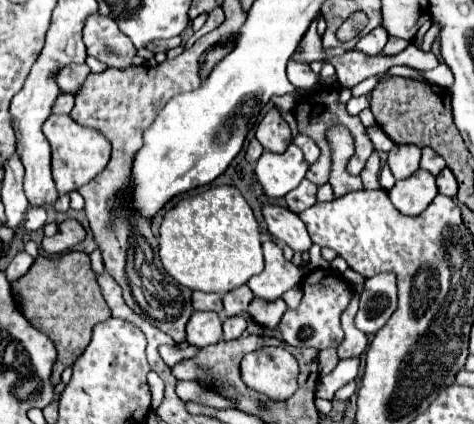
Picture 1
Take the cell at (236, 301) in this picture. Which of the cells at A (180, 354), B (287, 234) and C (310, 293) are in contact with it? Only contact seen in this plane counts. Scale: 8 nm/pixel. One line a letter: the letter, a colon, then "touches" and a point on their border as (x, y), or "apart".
A: apart
B: apart
C: apart

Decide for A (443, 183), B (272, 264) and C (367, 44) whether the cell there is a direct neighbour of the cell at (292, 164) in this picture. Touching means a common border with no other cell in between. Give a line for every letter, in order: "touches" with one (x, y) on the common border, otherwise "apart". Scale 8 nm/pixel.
A: apart
B: apart
C: apart

